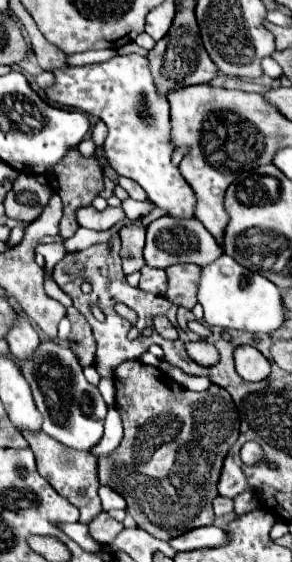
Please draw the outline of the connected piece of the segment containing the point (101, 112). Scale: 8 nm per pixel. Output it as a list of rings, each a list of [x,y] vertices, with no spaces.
[[[116,55],[110,61],[104,63],[92,63],[84,67],[64,67],[54,71],[56,83],[54,87],[46,89],[46,95],[50,101],[86,111],[90,115],[100,117],[108,127],[108,137],[104,141],[104,157],[110,163],[110,167],[124,177],[130,177],[138,181],[144,191],[148,193],[148,199],[156,203],[156,207],[164,209],[166,215],[176,219],[192,219],[196,211],[196,197],[194,191],[188,187],[184,177],[180,175],[178,167],[170,163],[172,147],[170,147],[170,107],[166,97],[158,97],[154,91],[154,80],[150,75],[148,59],[142,55]]]

